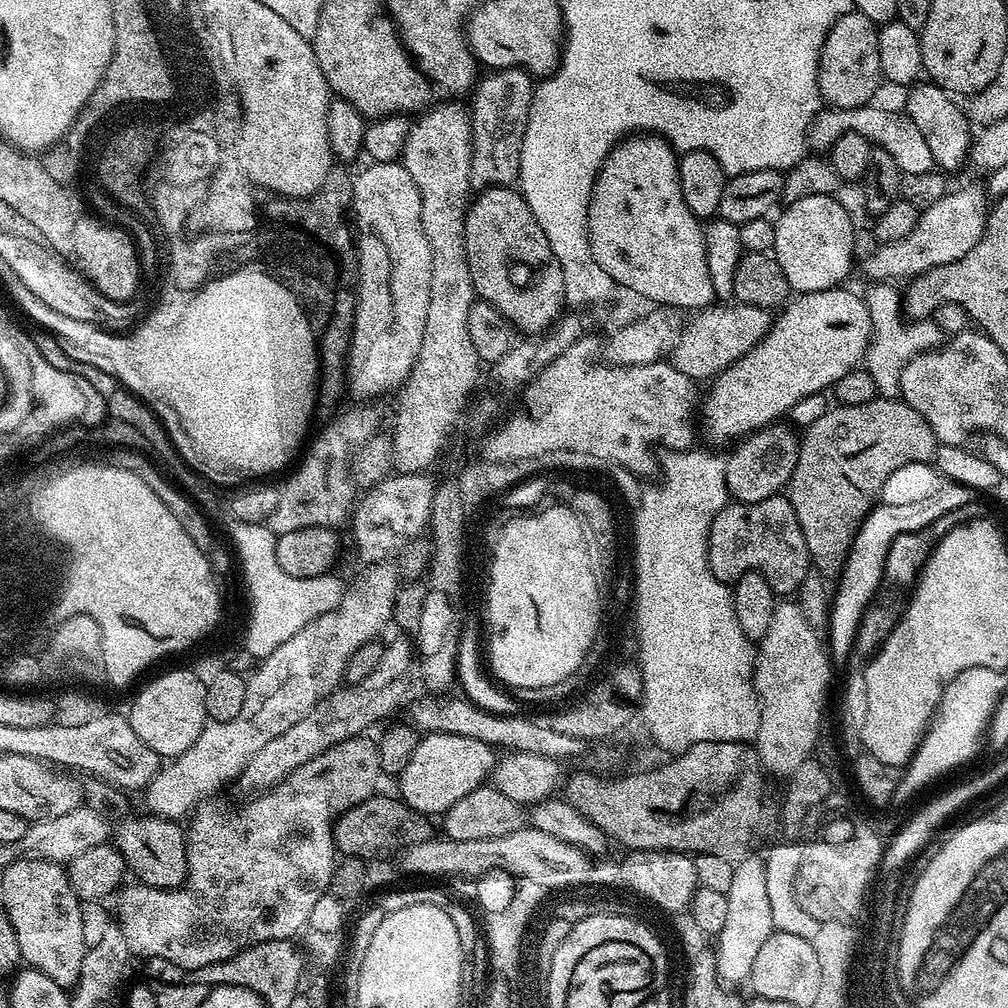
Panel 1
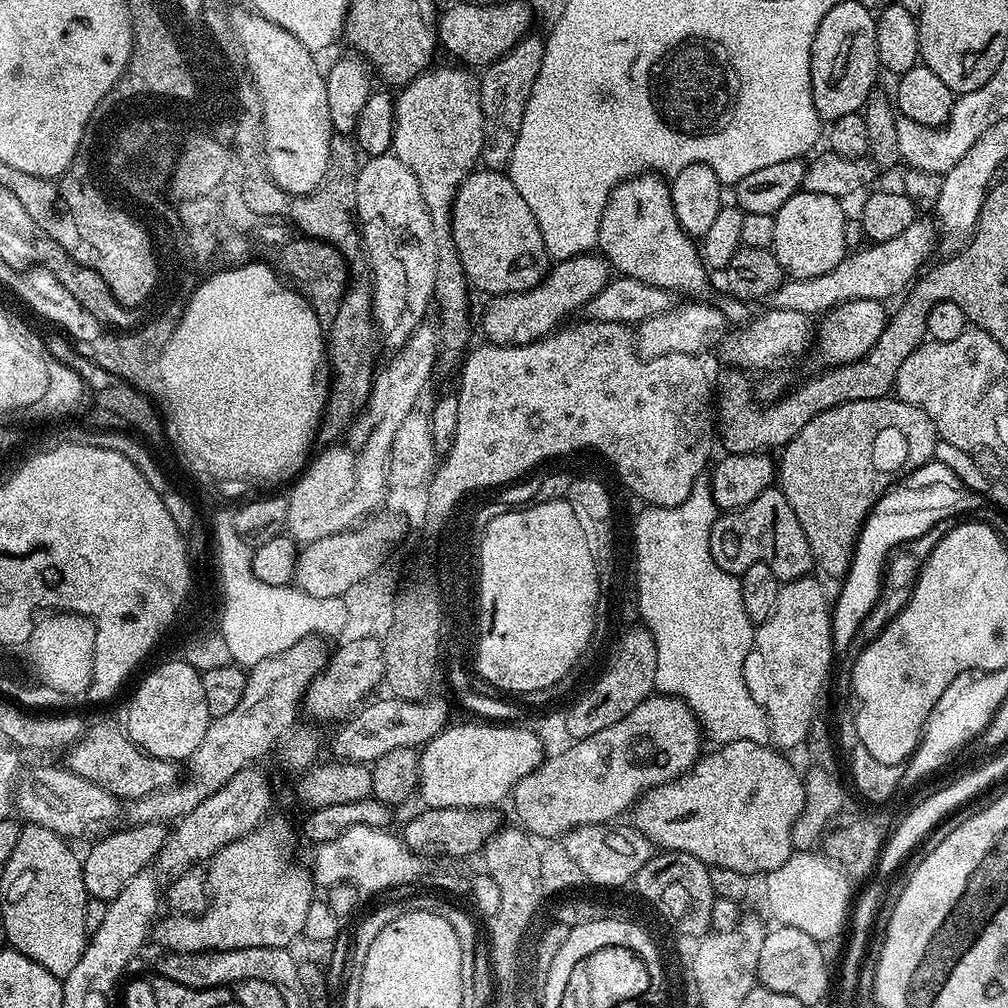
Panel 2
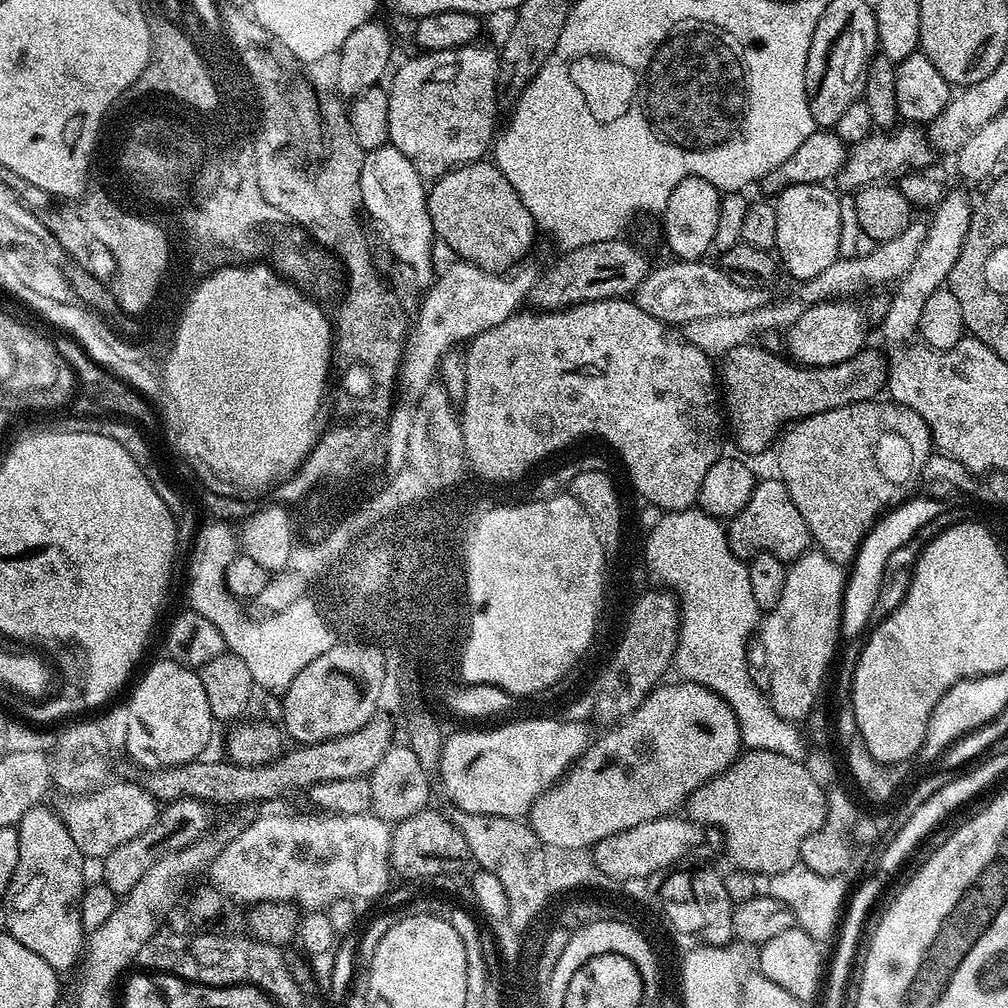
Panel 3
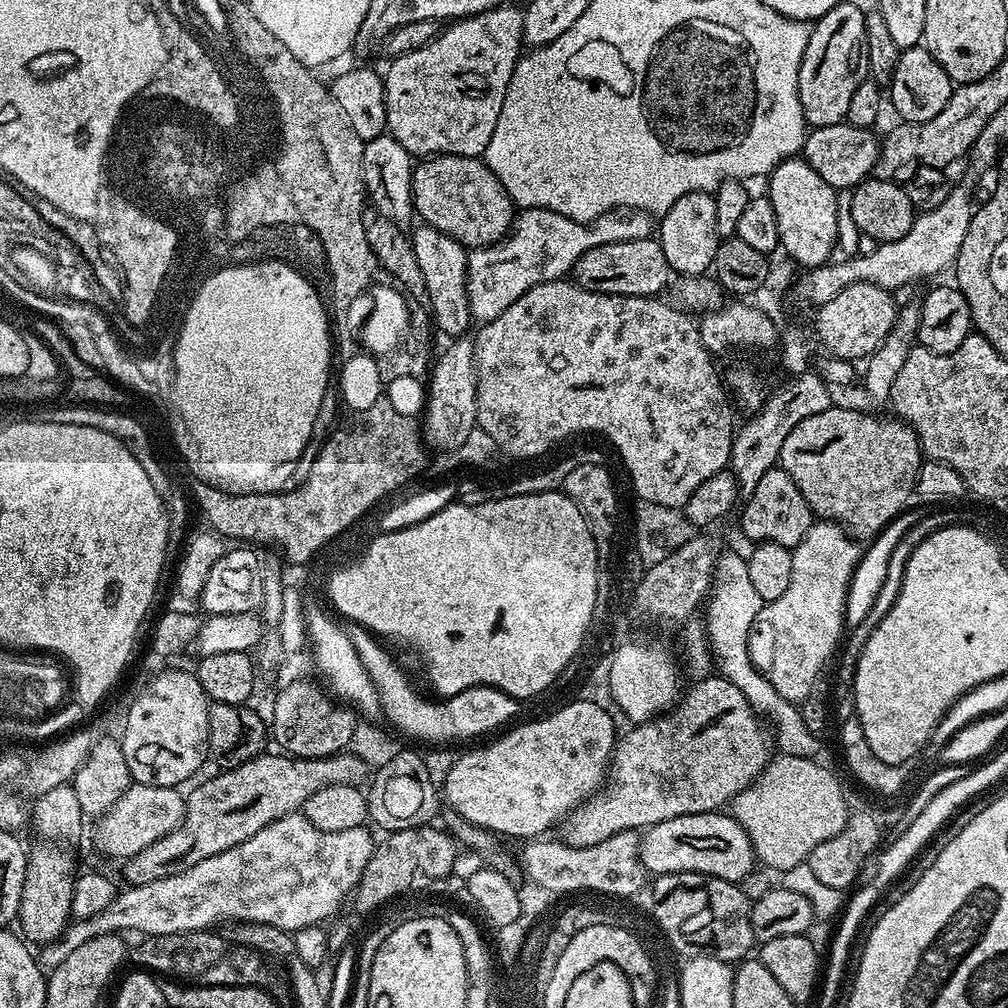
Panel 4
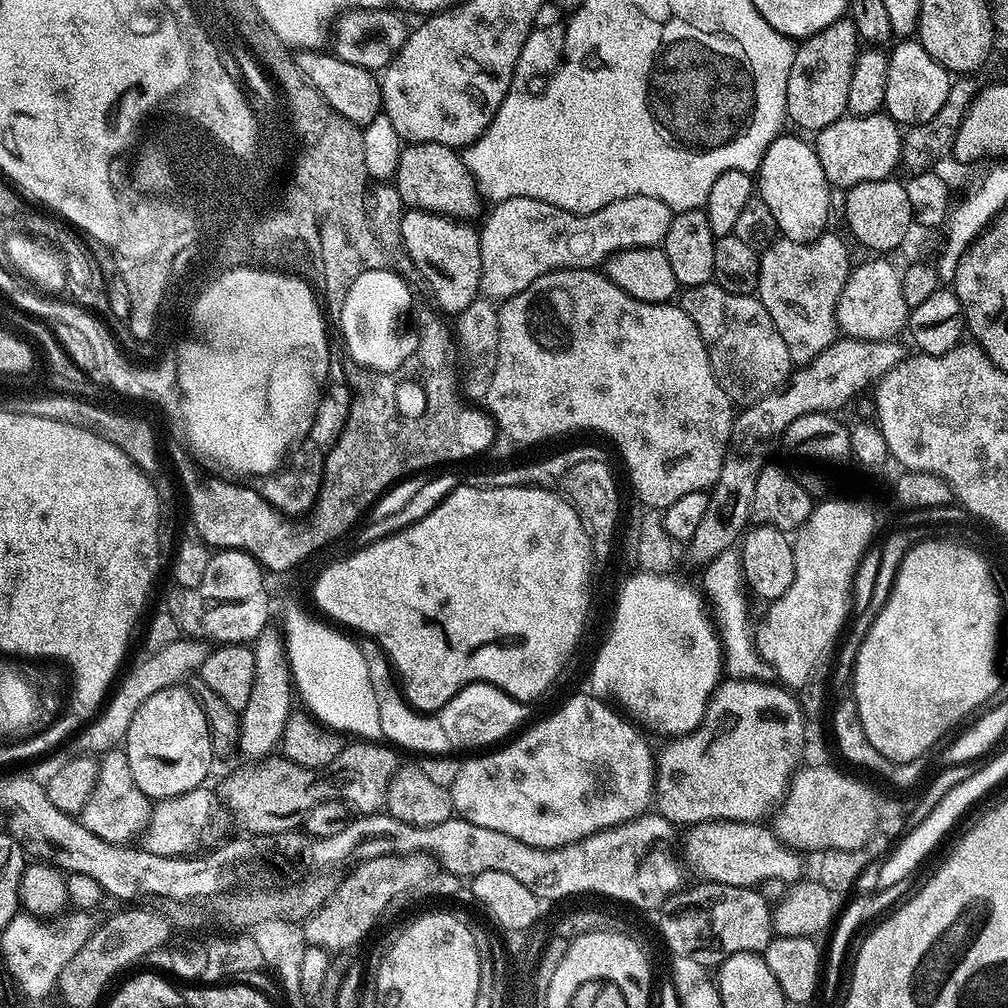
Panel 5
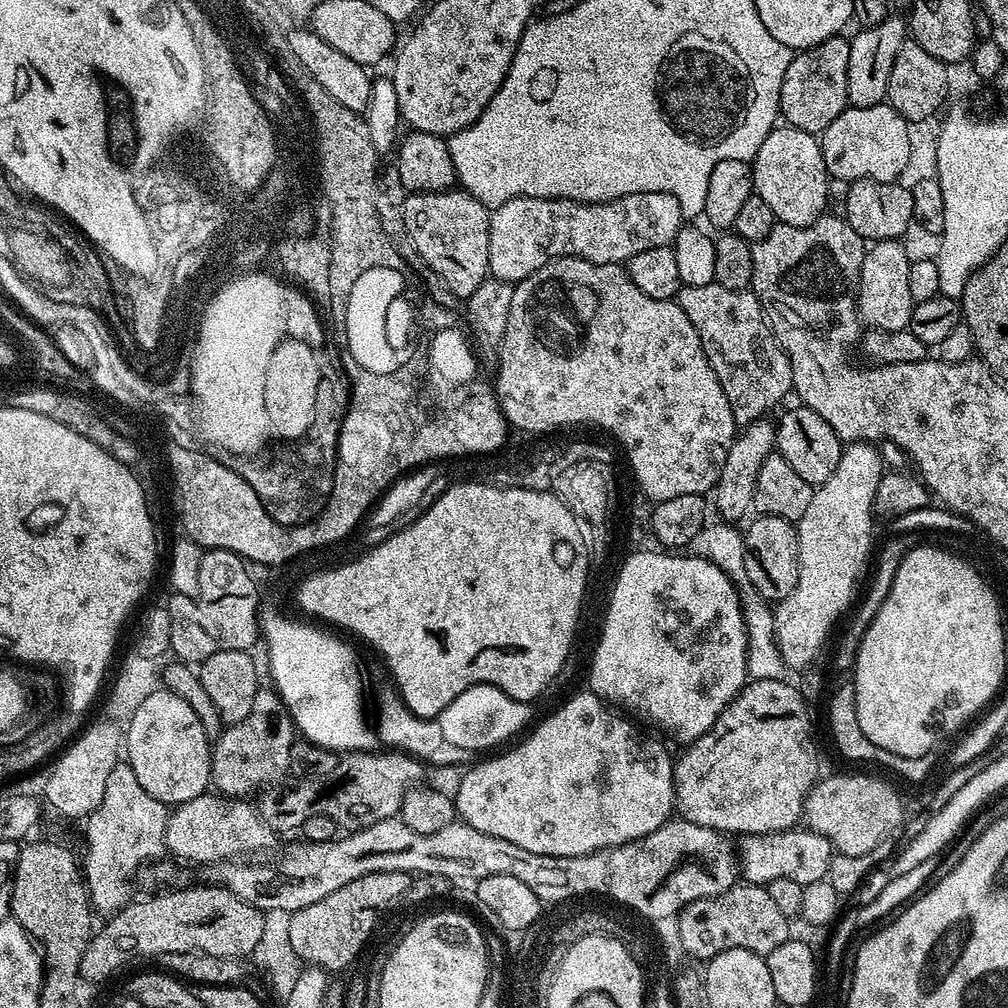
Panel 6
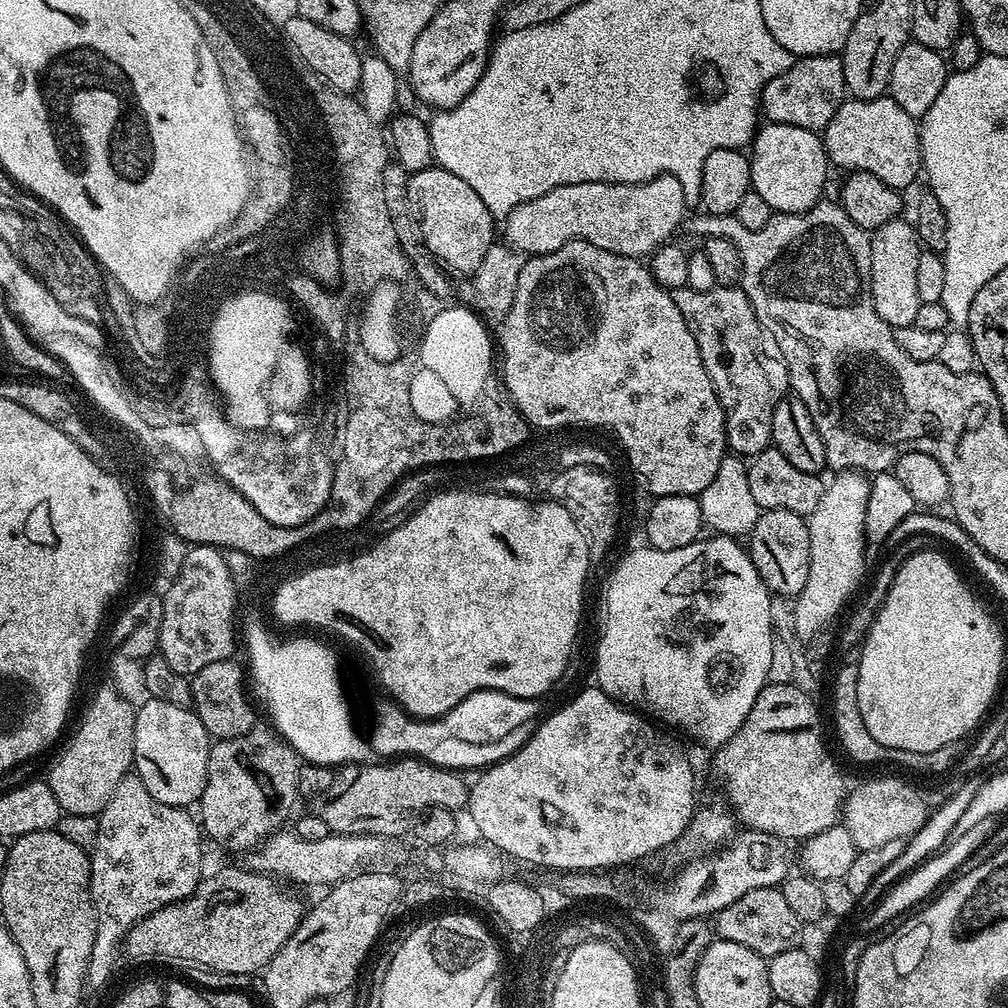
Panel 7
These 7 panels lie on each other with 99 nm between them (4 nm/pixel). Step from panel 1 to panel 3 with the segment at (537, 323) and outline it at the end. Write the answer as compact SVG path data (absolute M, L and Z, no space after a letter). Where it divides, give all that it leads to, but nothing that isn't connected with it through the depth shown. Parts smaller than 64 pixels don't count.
M495 163L463 164L435 177L427 189L432 230L459 259L487 272L507 273L529 259L528 251L538 237L530 210L518 198L518 190L506 182Z

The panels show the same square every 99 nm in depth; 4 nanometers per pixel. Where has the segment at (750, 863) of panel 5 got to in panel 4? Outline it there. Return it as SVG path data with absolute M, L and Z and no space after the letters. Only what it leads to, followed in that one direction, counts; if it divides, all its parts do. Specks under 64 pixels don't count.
M727 811L703 812L702 814L682 814L678 818L666 818L643 833L640 842L640 860L648 870L659 869L664 874L670 872L696 872L699 876L717 876L723 880L739 882L746 874L754 871L757 863L750 838L746 830Z

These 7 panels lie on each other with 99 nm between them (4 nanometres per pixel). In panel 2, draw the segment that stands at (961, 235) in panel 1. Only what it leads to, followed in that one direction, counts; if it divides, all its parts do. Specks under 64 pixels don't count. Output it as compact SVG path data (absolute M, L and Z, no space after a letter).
M916 219L902 230L902 234L898 234L898 238L869 243L869 248L861 252L849 251L834 270L826 270L826 274L818 274L818 278L785 279L784 285L770 297L771 307L798 310L798 314L816 318L851 300L888 302L891 296L899 297L917 279L925 267L923 264L932 256L932 246L938 234L933 221L928 220Z

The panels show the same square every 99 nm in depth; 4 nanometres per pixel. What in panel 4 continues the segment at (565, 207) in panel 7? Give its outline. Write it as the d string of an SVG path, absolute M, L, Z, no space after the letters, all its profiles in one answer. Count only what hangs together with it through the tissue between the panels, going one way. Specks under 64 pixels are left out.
M612 208L591 224L574 222L574 218L566 218L566 214L554 210L523 209L513 219L504 239L468 253L468 305L472 315L480 322L498 318L498 314L502 314L506 306L514 306L526 290L542 282L565 279L586 250L610 242L647 240L653 232L654 217L637 208Z

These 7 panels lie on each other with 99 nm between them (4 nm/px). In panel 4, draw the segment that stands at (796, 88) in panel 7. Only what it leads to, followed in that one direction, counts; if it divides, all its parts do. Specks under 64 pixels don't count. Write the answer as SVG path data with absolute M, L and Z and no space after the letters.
M838 2L812 24L810 42L806 42L802 66L798 70L798 98L802 102L805 125L821 128L845 123L850 98L854 90L858 90L866 68L864 14L863 7Z

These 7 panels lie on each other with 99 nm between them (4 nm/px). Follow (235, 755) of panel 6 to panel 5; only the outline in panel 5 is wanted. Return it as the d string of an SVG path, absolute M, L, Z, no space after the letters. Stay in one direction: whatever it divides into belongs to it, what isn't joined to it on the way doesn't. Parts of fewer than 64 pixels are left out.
M268 628L252 648L254 654L254 687L250 689L250 699L246 702L244 711L240 713L240 738L238 748L245 752L248 758L263 758L277 751L282 730L288 717L294 710L294 685L292 672L288 665L285 652L285 639L279 631Z

